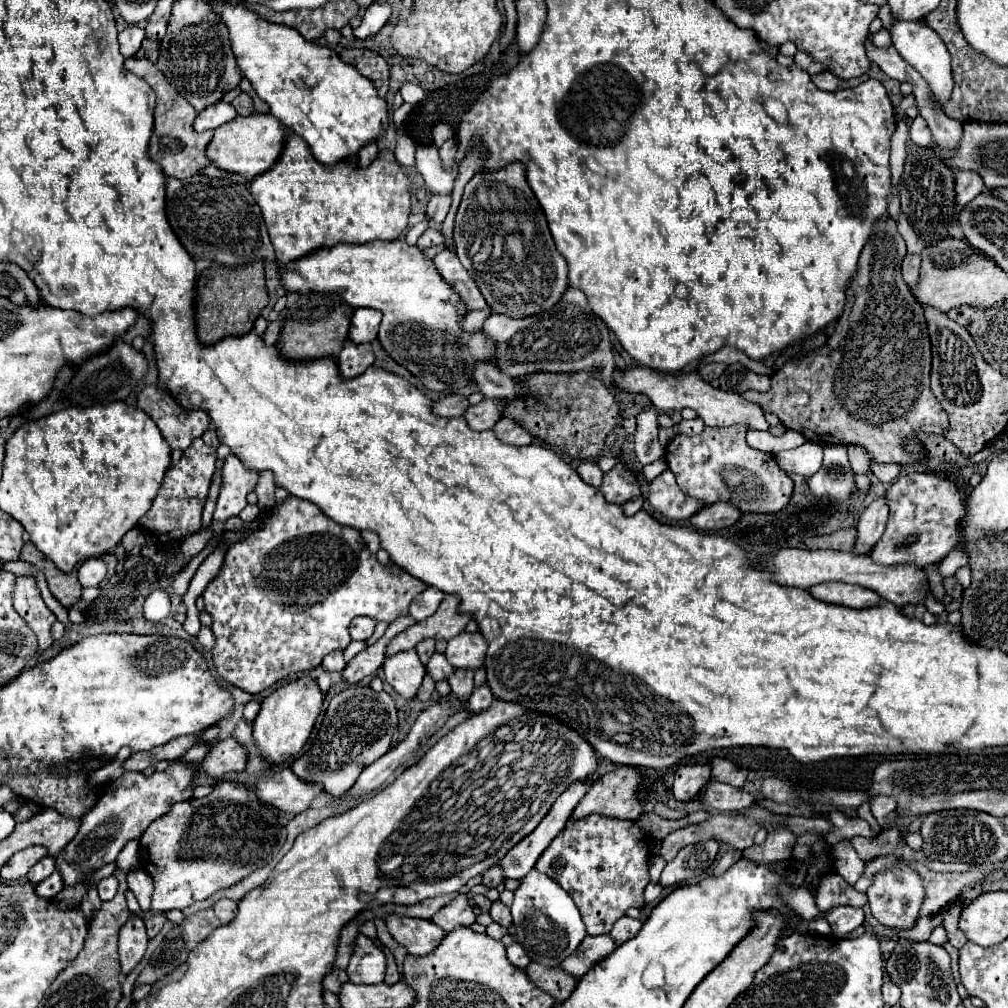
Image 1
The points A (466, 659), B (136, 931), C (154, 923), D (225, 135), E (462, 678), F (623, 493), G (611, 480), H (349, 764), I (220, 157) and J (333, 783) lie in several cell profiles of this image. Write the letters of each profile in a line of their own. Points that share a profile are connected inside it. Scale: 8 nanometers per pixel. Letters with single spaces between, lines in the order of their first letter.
A
B
C
D I
E
F G
H J

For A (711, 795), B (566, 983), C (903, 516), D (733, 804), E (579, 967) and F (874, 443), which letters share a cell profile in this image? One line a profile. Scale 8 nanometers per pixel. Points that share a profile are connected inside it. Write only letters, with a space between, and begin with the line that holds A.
A D
B
C
E
F

